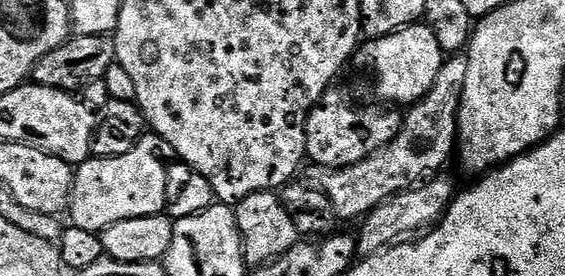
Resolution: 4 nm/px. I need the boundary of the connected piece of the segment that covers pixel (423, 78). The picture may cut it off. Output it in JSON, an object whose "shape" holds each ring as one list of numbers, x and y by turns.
{"shape":[[425,23,407,25,387,37,375,37,367,40,366,57,378,65,382,76,384,91,381,100,394,107,409,107,428,95,428,91,436,83,436,75,440,75,444,54,437,43,433,31]]}

